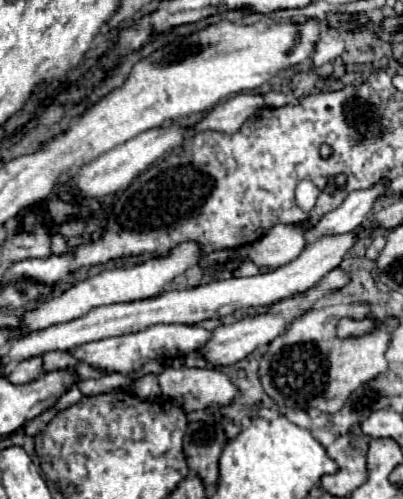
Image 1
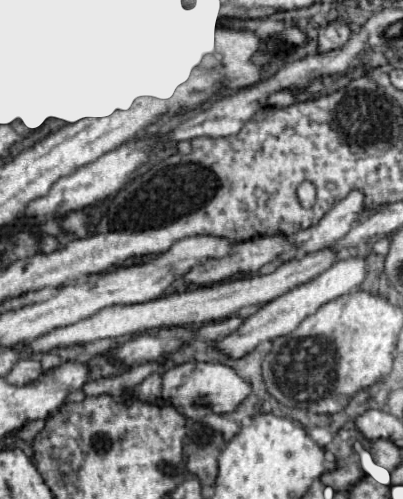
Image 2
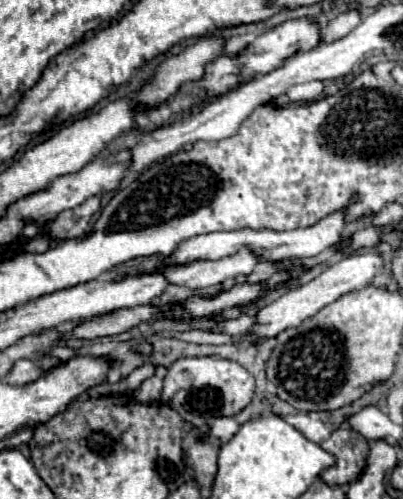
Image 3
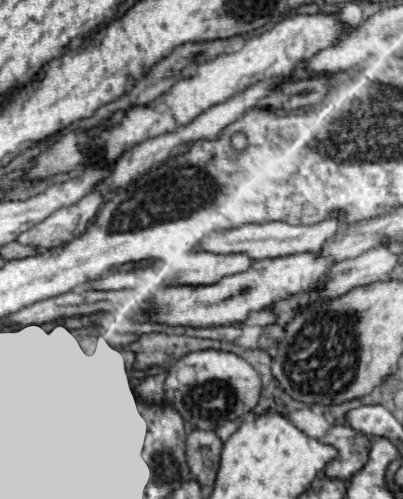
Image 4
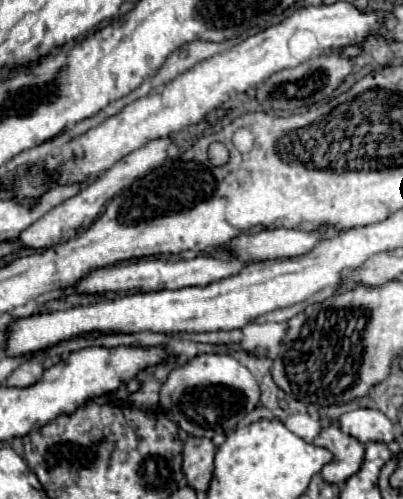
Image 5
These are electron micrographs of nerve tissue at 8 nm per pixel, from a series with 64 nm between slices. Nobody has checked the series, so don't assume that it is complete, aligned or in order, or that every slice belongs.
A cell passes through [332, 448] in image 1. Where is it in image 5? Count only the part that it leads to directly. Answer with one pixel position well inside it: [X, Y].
[348, 453]

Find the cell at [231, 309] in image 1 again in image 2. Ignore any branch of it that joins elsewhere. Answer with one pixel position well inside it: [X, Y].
[217, 303]

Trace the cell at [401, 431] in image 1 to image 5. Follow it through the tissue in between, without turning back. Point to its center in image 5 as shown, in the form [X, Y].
[366, 425]

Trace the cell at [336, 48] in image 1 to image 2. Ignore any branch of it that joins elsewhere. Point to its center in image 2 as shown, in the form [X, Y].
[335, 34]

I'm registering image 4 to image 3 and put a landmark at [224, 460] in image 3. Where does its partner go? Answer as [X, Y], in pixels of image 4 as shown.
[227, 456]

